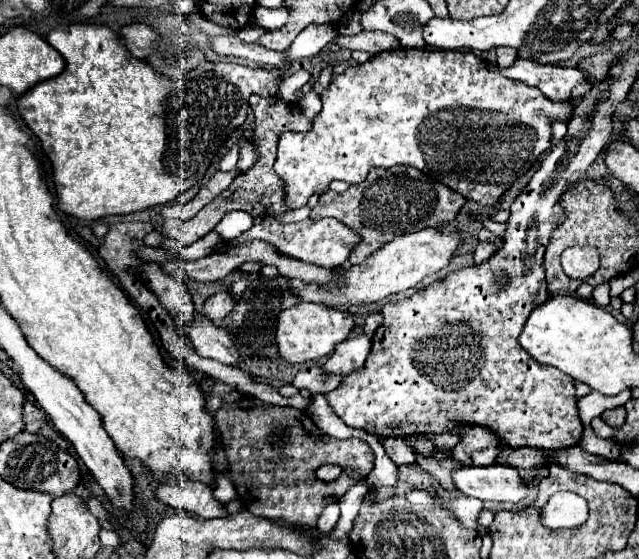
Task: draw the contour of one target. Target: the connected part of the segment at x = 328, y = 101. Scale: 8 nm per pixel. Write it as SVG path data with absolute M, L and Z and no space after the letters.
M396 48L396 50L388 50L388 52L376 54L366 64L348 66L336 80L332 80L328 90L320 92L320 100L322 100L322 110L314 118L312 128L308 132L304 132L304 134L300 134L300 132L286 132L286 134L280 136L280 142L278 142L278 156L276 156L274 170L286 182L286 204L290 208L306 206L308 198L312 194L324 194L332 180L342 180L342 182L348 182L348 184L358 184L358 182L366 180L366 174L368 174L370 168L374 168L374 166L390 168L390 166L396 166L396 164L410 164L410 166L422 170L424 174L436 178L438 182L450 186L452 190L458 190L466 200L474 200L474 202L478 202L482 206L494 206L498 202L498 198L512 186L512 182L516 178L520 178L522 174L526 174L532 168L534 160L542 152L546 152L550 148L550 138L552 138L550 120L556 118L556 120L566 122L570 118L572 110L574 110L574 104L576 104L576 100L570 100L570 102L546 100L546 96L538 88L526 86L526 84L516 82L516 80L508 80L502 74L488 72L482 66L482 58L476 56L470 50L466 50L466 52L462 52L462 50L450 52L450 50L432 50L432 48L420 48L420 50L416 50L416 48Z

